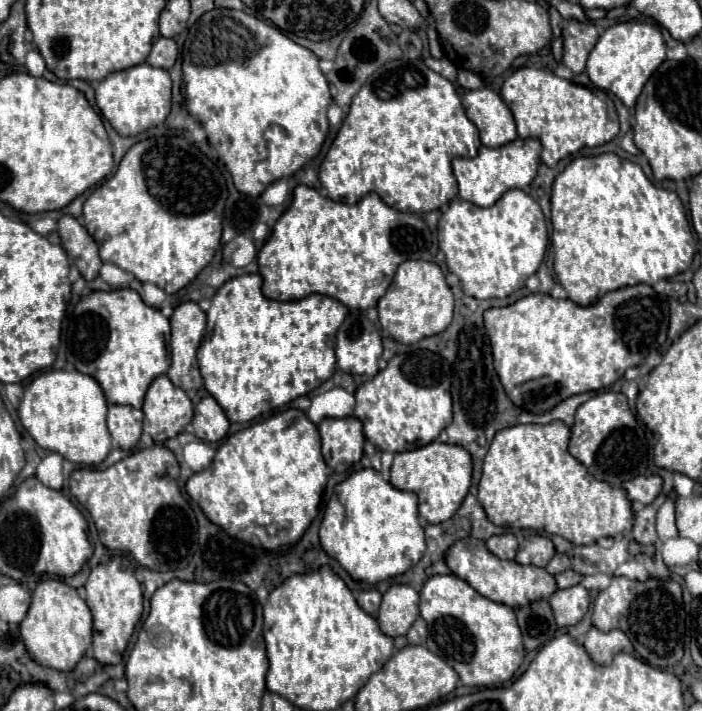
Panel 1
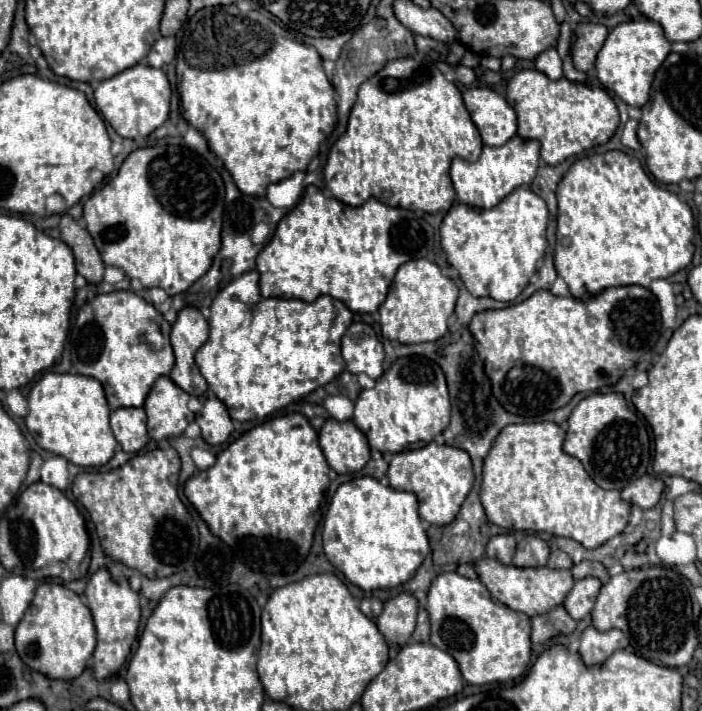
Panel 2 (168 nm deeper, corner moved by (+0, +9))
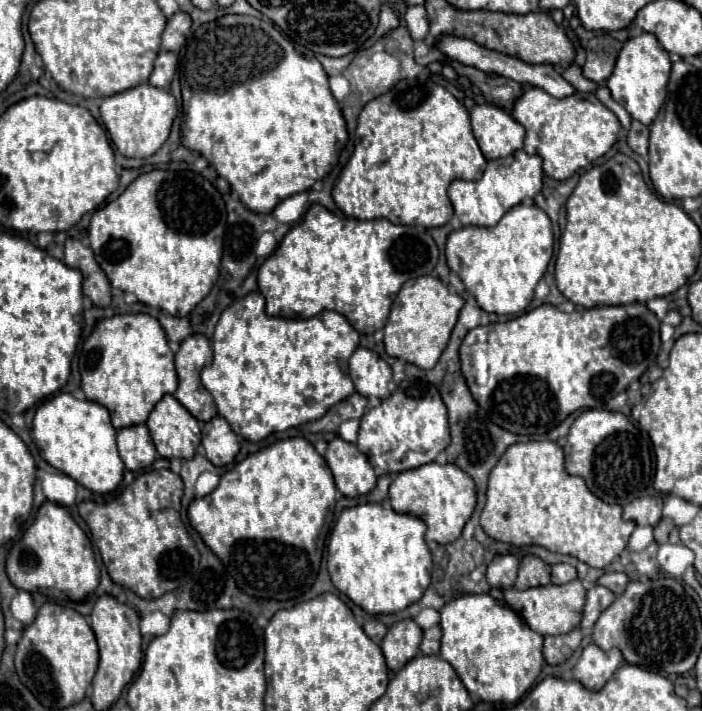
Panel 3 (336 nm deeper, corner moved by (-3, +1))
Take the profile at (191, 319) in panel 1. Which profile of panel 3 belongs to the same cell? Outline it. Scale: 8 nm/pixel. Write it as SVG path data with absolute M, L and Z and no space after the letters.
M192 334L180 342L180 350L176 352L178 390L174 398L200 422L208 422L218 414L210 392L200 382L200 370L210 362L212 348L206 336Z

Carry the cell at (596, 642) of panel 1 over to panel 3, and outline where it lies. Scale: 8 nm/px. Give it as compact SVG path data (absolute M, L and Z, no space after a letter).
M588 644L578 658L574 668L574 678L580 680L588 690L600 690L612 674L620 668L624 656L618 648L610 648L608 652L598 648L596 644Z

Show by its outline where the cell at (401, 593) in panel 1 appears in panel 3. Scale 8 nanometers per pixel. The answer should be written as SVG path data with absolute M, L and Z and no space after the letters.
M412 618L392 624L380 644L388 668L398 672L410 658L414 658L420 652L420 640L422 630Z

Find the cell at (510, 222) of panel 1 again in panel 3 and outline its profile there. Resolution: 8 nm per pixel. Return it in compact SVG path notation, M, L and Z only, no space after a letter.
M528 202L510 208L496 226L490 226L490 228L462 226L450 232L448 242L446 242L446 260L448 260L450 270L462 278L466 290L476 298L482 310L496 312L496 314L518 314L526 310L526 306L534 298L534 288L544 276L552 254L554 254L552 222L544 210Z

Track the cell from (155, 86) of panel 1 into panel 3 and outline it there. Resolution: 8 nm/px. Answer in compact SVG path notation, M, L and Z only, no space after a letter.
M142 82L114 96L108 96L100 104L101 121L104 122L112 142L116 144L120 154L132 156L132 158L152 156L166 142L176 114L178 114L178 108L172 92L150 86L148 82Z

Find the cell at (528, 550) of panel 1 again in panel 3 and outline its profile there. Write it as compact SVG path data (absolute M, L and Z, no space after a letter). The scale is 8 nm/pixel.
M524 556L520 560L516 588L526 590L532 586L546 586L550 584L550 566L538 556Z

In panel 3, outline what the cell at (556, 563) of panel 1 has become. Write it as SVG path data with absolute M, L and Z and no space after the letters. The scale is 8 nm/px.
M554 564L552 566L552 584L566 584L576 578L576 568L570 564Z

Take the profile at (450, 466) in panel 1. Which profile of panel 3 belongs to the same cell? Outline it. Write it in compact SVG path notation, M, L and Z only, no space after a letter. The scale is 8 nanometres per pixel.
M428 462L424 466L396 474L390 484L390 502L396 512L408 512L426 522L426 540L450 544L460 534L476 506L476 486L470 474L454 464Z

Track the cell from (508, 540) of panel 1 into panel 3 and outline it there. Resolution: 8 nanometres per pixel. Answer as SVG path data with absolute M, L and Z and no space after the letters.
M504 554L504 556L496 556L490 564L488 564L488 584L492 588L510 588L516 582L516 572L518 572L518 558L514 554Z

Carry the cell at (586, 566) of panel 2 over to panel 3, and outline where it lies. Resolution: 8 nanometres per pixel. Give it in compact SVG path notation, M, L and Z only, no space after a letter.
M608 572L608 574L602 574L596 582L610 588L614 594L622 594L626 584L628 584L628 576L620 574L620 572Z

